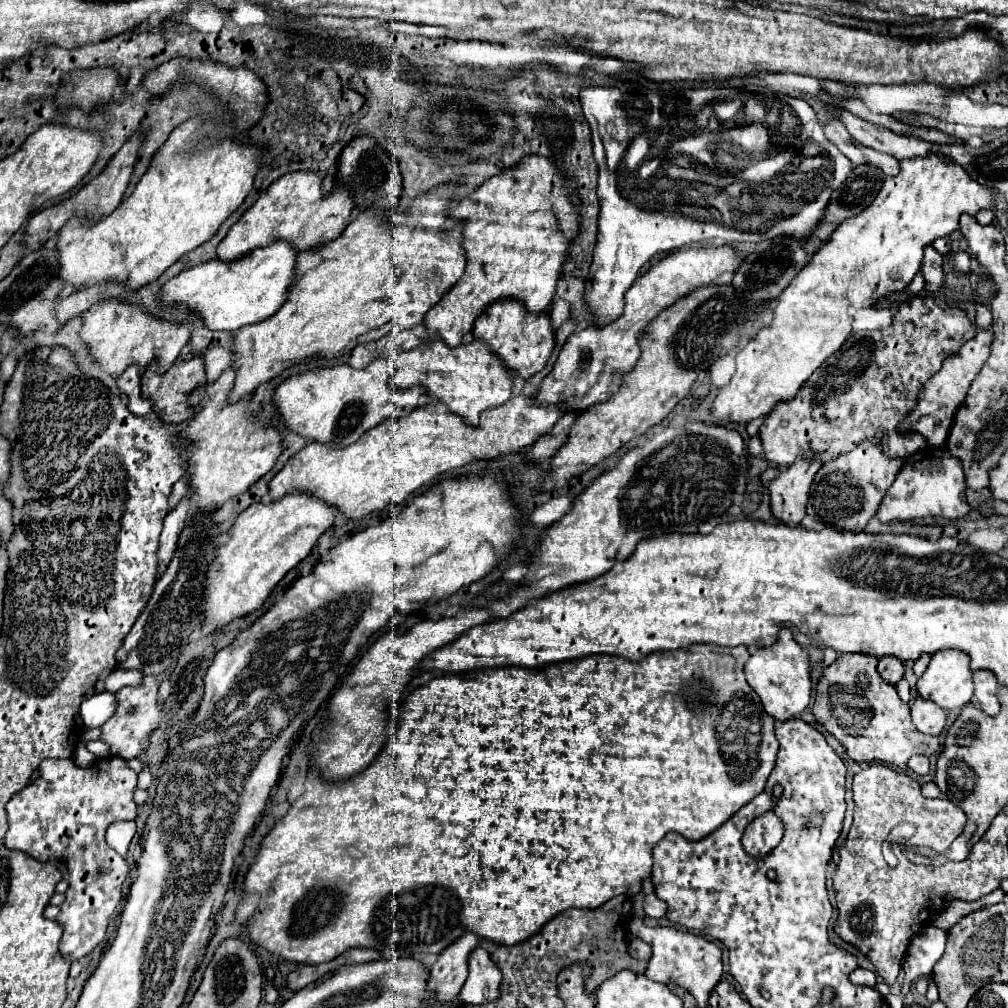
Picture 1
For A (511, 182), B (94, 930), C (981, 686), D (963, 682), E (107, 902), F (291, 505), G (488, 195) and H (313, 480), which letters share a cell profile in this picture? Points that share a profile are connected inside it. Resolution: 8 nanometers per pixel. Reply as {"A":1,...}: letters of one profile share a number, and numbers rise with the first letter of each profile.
{"A":1,"B":2,"C":3,"D":4,"E":2,"F":5,"G":1,"H":6}

